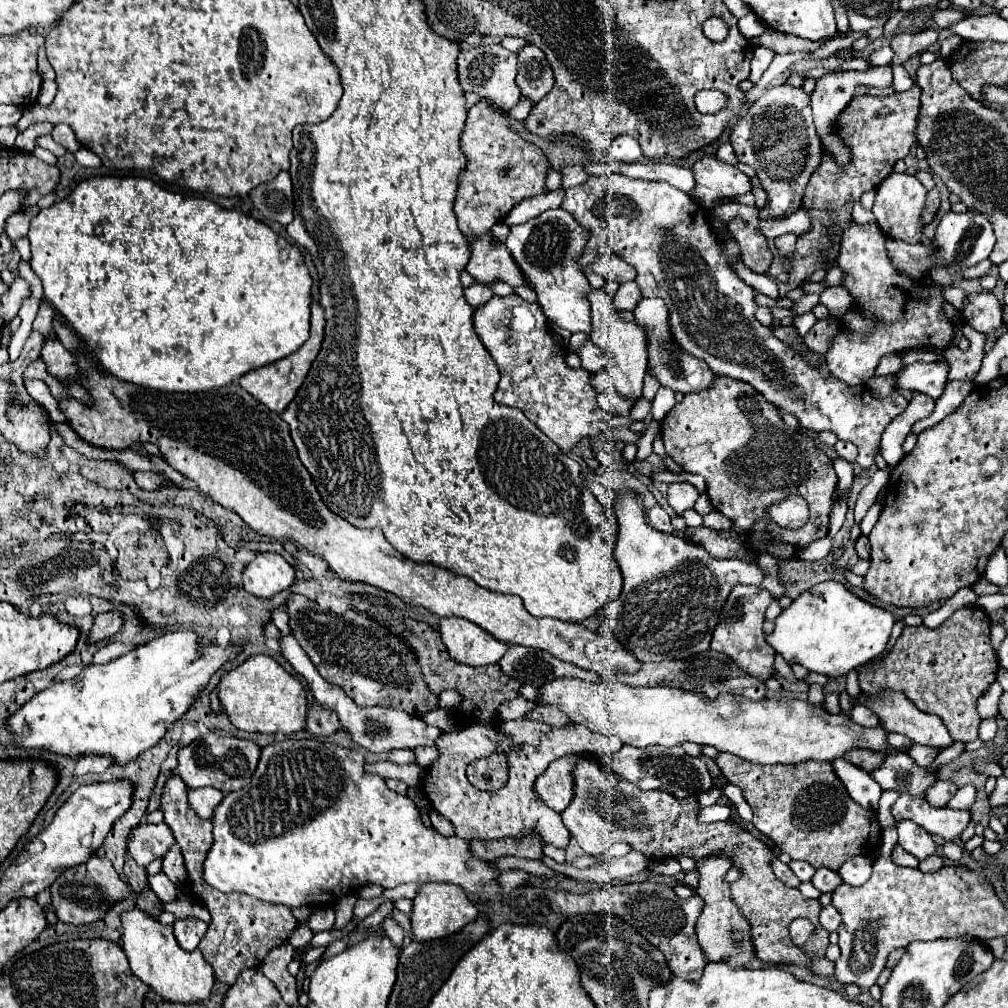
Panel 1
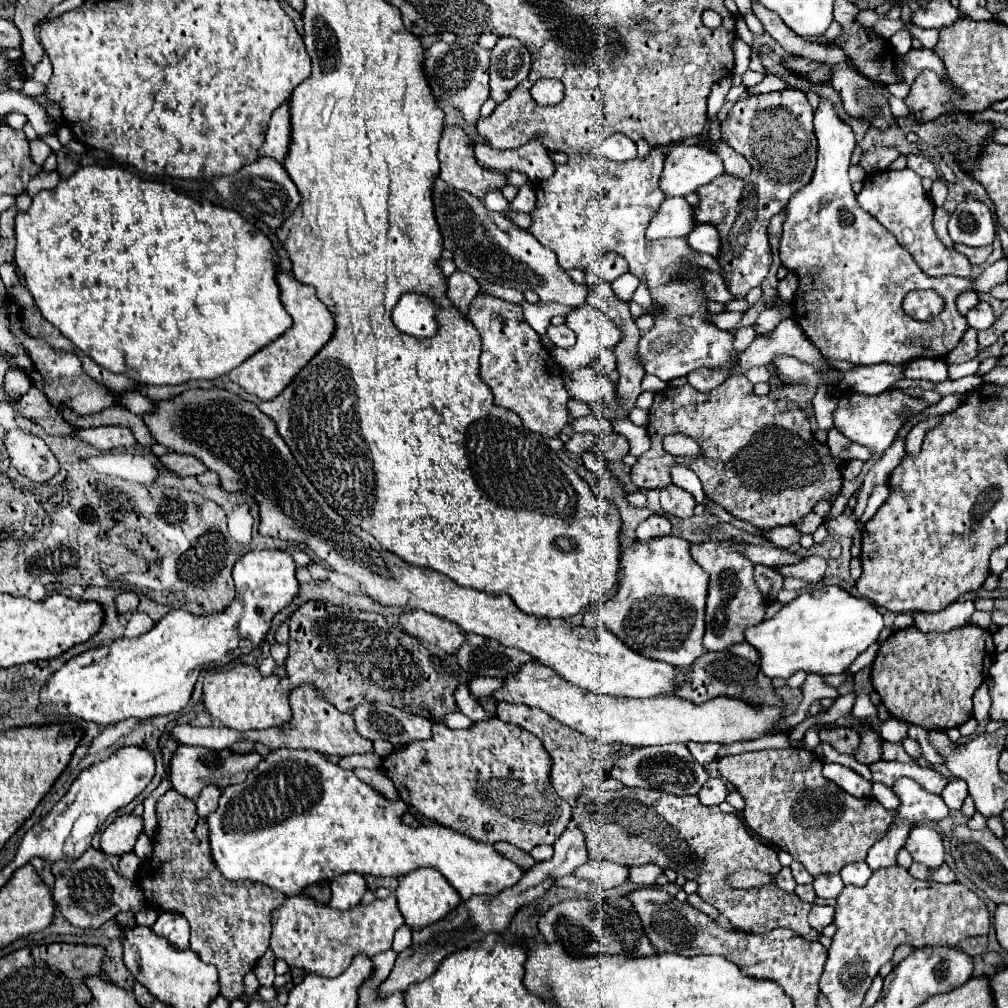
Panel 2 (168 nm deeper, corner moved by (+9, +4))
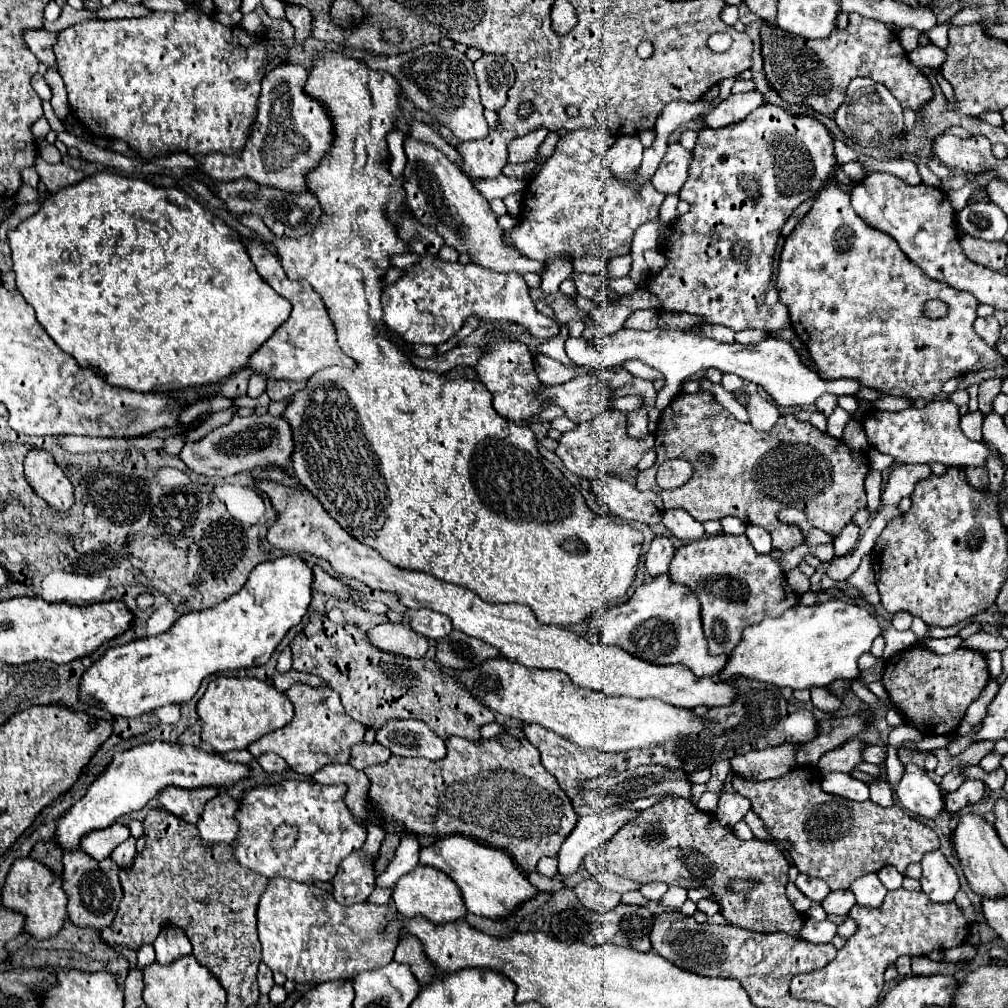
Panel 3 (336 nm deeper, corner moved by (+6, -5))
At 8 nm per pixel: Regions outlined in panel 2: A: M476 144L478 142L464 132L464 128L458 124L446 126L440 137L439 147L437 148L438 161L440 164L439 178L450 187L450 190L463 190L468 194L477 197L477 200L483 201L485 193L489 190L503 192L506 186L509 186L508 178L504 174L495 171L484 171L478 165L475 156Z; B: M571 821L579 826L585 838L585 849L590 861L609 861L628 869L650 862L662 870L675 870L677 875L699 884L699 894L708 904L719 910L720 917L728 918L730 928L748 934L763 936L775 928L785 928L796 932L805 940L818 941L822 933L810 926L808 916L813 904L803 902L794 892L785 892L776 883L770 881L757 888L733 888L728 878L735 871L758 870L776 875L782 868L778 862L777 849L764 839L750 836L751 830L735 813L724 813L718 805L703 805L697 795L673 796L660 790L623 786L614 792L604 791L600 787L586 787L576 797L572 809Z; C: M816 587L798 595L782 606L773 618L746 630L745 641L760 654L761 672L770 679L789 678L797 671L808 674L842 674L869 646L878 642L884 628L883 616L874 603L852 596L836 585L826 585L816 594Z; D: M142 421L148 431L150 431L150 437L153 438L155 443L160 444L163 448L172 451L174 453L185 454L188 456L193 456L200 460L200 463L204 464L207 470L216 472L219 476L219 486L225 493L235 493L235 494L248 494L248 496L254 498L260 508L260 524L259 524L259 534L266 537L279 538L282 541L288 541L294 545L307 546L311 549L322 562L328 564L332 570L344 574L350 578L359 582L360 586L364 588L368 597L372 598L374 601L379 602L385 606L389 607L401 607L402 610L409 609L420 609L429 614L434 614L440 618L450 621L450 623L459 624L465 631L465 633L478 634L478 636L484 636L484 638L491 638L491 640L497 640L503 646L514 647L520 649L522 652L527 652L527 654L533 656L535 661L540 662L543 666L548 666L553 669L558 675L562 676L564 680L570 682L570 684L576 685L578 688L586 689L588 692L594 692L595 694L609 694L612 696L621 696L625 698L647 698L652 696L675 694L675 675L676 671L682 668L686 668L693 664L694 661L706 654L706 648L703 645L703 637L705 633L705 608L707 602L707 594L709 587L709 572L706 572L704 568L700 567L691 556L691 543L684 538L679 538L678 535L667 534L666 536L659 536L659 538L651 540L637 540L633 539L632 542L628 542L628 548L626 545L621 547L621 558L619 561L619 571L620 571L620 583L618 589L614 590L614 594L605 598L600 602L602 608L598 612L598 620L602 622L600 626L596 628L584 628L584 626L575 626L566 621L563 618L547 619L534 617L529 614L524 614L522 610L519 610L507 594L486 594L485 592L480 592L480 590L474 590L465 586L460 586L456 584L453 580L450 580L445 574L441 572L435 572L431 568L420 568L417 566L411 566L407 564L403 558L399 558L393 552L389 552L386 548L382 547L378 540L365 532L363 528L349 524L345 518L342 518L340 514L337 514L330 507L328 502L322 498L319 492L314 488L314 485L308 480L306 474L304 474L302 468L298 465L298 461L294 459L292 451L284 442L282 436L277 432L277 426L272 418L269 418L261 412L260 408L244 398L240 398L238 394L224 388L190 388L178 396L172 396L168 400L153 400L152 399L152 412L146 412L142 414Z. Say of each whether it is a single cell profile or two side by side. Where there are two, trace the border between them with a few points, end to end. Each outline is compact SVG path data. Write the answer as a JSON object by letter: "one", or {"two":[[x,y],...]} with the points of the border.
{"A":"one","B":"one","C":"one","D":{"two":[[602,624],[633,651],[652,659],[666,661],[678,669]]}}

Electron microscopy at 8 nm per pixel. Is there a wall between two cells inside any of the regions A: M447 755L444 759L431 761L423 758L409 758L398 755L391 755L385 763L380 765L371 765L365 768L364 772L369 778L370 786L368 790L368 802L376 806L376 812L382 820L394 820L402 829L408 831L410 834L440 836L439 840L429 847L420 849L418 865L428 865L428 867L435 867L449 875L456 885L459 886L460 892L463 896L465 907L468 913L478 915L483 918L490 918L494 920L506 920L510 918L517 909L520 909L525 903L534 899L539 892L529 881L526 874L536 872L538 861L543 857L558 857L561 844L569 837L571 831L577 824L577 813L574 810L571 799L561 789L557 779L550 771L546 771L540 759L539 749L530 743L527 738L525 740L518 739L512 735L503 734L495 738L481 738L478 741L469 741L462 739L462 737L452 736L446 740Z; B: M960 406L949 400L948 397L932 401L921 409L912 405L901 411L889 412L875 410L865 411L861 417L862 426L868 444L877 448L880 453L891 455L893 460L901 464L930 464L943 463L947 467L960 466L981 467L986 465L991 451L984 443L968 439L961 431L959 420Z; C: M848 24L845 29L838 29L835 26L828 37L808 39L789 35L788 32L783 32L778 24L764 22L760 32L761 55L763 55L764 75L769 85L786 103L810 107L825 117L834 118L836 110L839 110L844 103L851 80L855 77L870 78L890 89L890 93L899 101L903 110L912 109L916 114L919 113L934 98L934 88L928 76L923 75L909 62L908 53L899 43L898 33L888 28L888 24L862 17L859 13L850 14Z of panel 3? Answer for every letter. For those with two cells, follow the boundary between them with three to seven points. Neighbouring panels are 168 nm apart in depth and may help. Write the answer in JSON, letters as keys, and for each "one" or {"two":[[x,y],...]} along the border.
{"A":{"two":[[440,838],[450,834],[460,834],[485,845],[502,849],[526,873]]},"B":"one","C":"one"}

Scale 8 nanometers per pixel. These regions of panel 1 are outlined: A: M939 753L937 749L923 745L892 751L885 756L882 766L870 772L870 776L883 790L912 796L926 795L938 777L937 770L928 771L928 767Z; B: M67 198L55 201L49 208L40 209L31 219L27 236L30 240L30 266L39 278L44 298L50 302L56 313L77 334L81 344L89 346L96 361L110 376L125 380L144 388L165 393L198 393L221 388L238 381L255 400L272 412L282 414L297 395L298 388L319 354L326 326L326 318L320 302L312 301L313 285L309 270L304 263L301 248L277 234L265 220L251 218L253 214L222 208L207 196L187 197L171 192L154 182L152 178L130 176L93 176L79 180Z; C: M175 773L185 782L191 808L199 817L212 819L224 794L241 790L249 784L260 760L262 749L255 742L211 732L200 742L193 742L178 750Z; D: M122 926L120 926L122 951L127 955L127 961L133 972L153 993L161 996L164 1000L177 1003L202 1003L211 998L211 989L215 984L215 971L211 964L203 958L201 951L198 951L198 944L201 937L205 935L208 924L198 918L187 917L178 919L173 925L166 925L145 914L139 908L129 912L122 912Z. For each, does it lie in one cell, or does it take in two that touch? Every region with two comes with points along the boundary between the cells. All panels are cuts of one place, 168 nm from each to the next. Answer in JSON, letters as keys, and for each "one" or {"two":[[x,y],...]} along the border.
{"A":{"two":[[906,750],[905,753],[918,766],[927,768]]},"B":{"two":[[312,301],[309,307],[309,334],[304,342],[287,355],[247,371],[237,380]]},"C":{"two":[[188,789],[209,786],[224,793]]},"D":{"two":[[172,925],[172,934],[177,943],[185,950],[196,950]]}}

